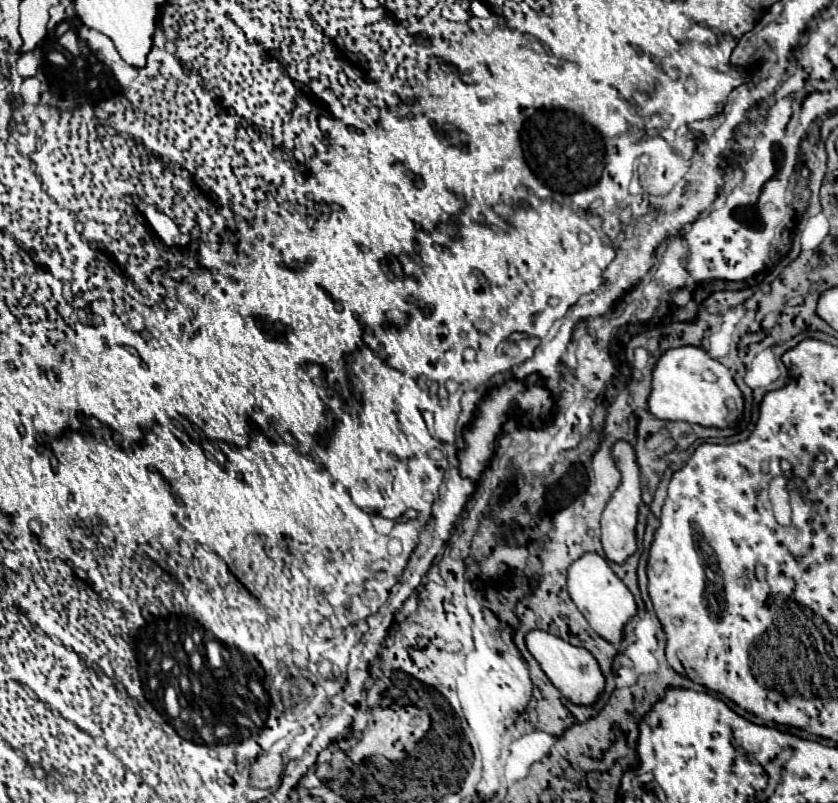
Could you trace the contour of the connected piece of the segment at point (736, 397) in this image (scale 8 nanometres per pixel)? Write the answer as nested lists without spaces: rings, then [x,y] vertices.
[[[699,347],[669,349],[655,365],[649,411],[665,421],[687,421],[713,429],[735,427],[743,415],[743,393],[733,381],[731,371]]]

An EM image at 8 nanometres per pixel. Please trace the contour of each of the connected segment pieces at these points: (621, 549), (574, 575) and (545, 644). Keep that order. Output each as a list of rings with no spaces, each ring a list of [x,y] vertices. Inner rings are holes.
[[[621,441],[615,443],[613,447],[613,457],[617,461],[617,467],[621,471],[621,485],[609,499],[603,515],[601,515],[601,543],[603,551],[609,561],[615,561],[623,565],[627,557],[631,557],[637,551],[637,537],[635,537],[635,527],[637,527],[637,517],[639,517],[639,503],[641,503],[641,487],[639,487],[639,467],[635,461],[635,451],[629,447],[629,443]]]
[[[585,553],[581,559],[577,559],[569,567],[569,579],[567,581],[569,581],[567,587],[569,587],[569,595],[571,595],[573,603],[585,615],[585,619],[593,627],[593,631],[613,645],[621,643],[623,627],[637,613],[637,605],[635,605],[631,591],[611,571],[609,563],[603,557],[599,557],[597,553]]]
[[[531,631],[525,637],[525,641],[527,641],[531,655],[539,661],[539,665],[545,671],[545,675],[549,677],[549,681],[561,691],[561,695],[565,699],[569,699],[575,705],[593,705],[599,699],[599,695],[605,689],[605,677],[591,651],[565,643],[563,639],[549,635],[547,631]]]

